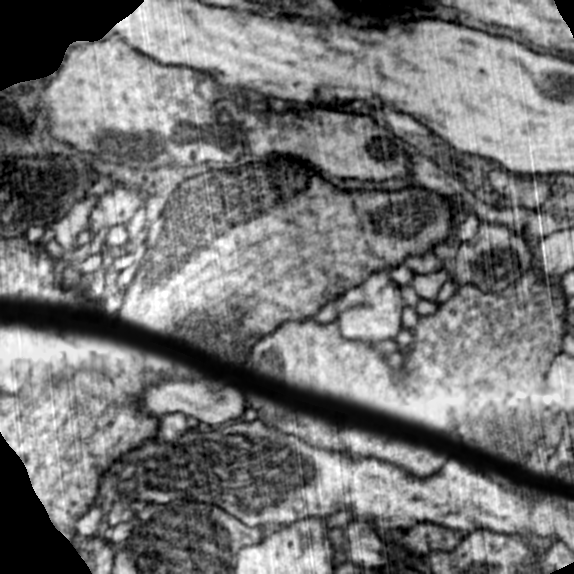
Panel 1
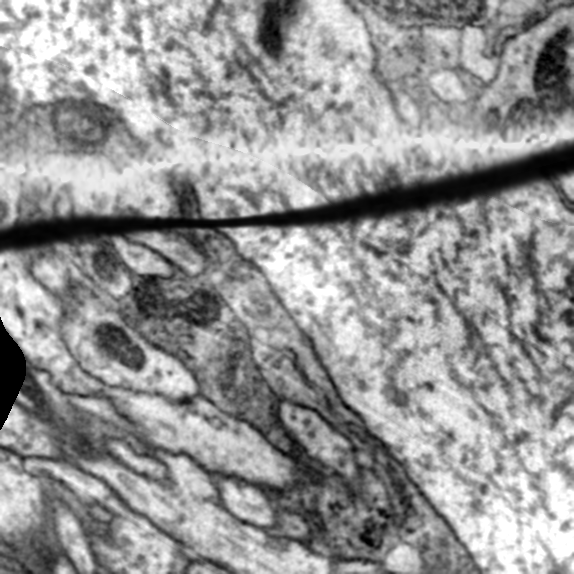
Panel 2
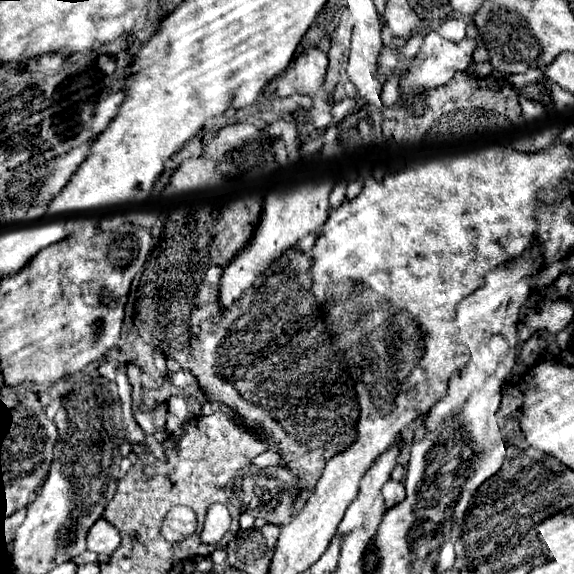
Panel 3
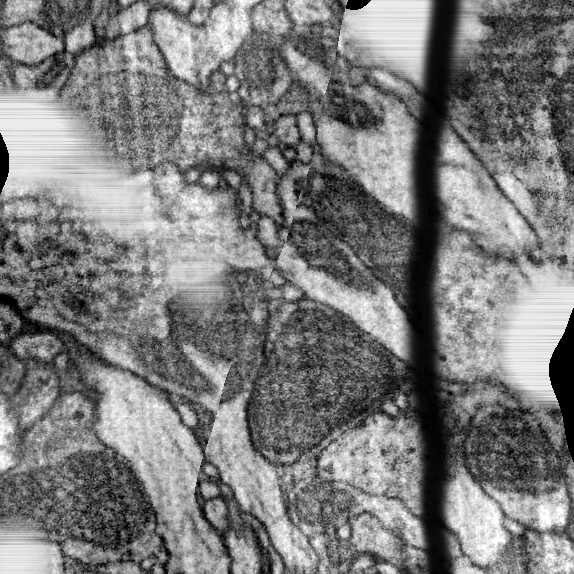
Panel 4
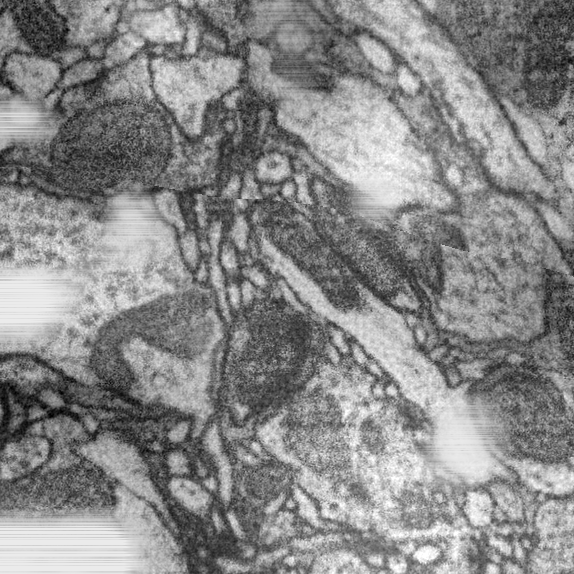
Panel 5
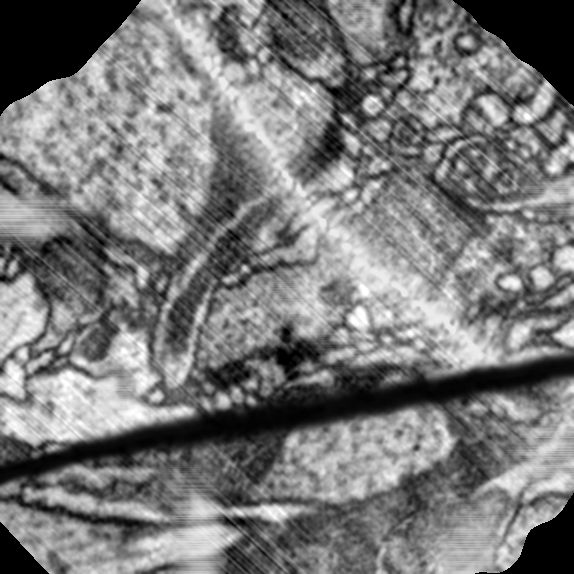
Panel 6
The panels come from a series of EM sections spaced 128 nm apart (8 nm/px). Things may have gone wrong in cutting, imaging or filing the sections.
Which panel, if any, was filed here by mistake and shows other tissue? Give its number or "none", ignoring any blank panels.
2

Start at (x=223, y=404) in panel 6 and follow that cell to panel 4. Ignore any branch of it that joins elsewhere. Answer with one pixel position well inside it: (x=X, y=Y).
(x=284, y=130)

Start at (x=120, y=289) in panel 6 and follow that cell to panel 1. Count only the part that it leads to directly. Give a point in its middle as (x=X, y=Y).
(x=473, y=351)

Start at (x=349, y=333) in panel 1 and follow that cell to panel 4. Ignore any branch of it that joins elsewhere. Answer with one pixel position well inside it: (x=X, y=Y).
(x=318, y=262)

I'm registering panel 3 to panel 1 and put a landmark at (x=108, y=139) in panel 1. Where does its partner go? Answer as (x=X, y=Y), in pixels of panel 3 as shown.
(x=71, y=361)

